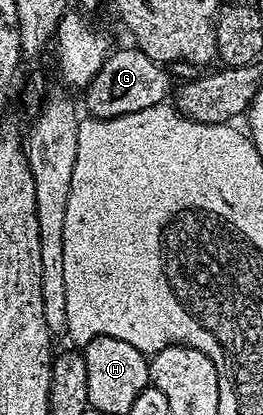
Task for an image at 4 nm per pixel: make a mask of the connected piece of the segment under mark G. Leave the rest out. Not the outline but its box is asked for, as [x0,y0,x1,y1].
[85,45,172,119]

